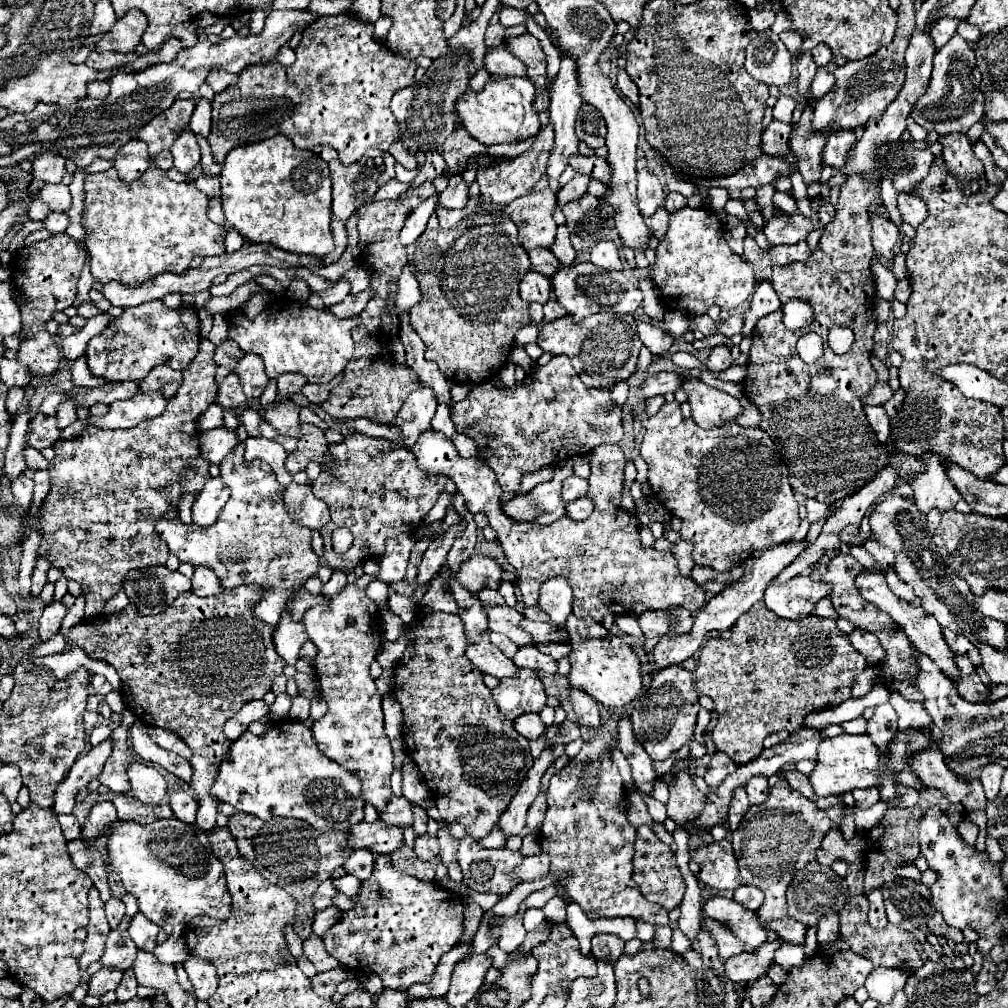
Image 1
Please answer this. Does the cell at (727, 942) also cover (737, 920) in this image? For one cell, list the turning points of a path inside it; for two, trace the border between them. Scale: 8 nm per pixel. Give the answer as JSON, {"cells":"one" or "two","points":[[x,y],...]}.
{"cells":"two","points":[[706,917],[727,925],[736,935],[736,938],[740,939],[740,942],[744,945],[745,952]]}

